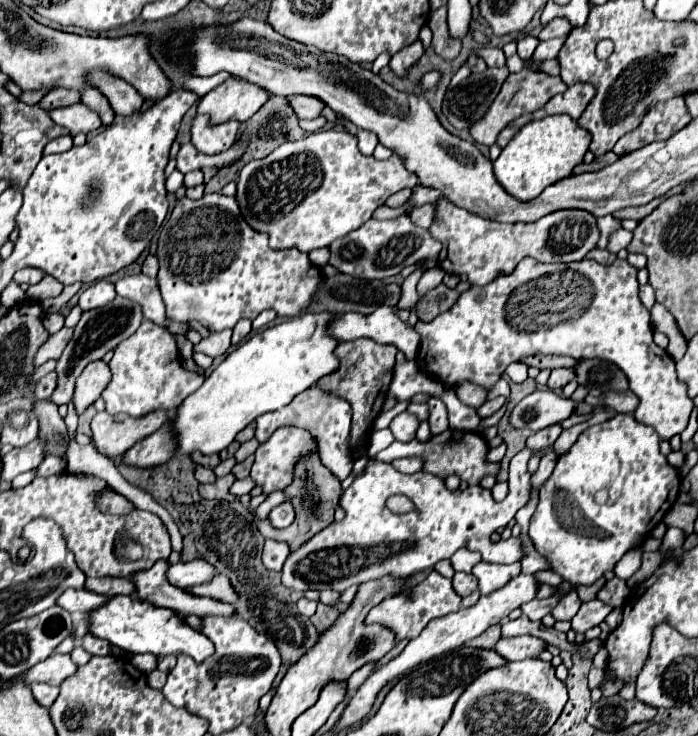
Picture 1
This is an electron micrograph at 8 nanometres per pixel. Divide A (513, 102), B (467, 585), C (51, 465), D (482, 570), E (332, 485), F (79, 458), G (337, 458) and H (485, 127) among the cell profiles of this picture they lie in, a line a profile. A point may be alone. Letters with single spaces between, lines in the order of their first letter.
A H
B
C
D
E
F
G

